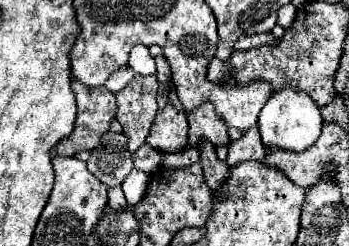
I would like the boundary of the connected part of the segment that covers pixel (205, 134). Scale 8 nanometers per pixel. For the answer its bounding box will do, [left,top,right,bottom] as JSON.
[186,101,230,147]

